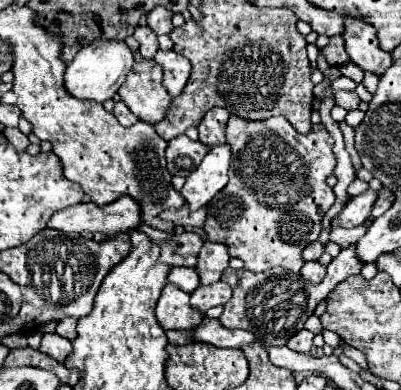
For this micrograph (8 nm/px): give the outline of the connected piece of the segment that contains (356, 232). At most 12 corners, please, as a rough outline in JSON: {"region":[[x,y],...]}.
{"region":[[335,227],[331,229],[331,241],[339,247],[357,245],[367,227]]}

